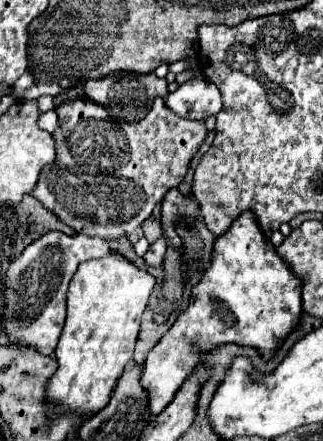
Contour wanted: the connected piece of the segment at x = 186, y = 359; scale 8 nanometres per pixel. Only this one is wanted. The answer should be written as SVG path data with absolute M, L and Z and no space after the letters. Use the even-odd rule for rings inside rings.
M251 211L241 213L229 231L215 241L213 261L203 279L193 287L191 305L177 317L173 327L149 351L141 385L149 391L151 413L157 415L175 397L177 389L203 361L203 355L223 343L247 345L261 353L263 359L283 345L285 337L301 323L301 279L291 273L271 241L261 233Z

